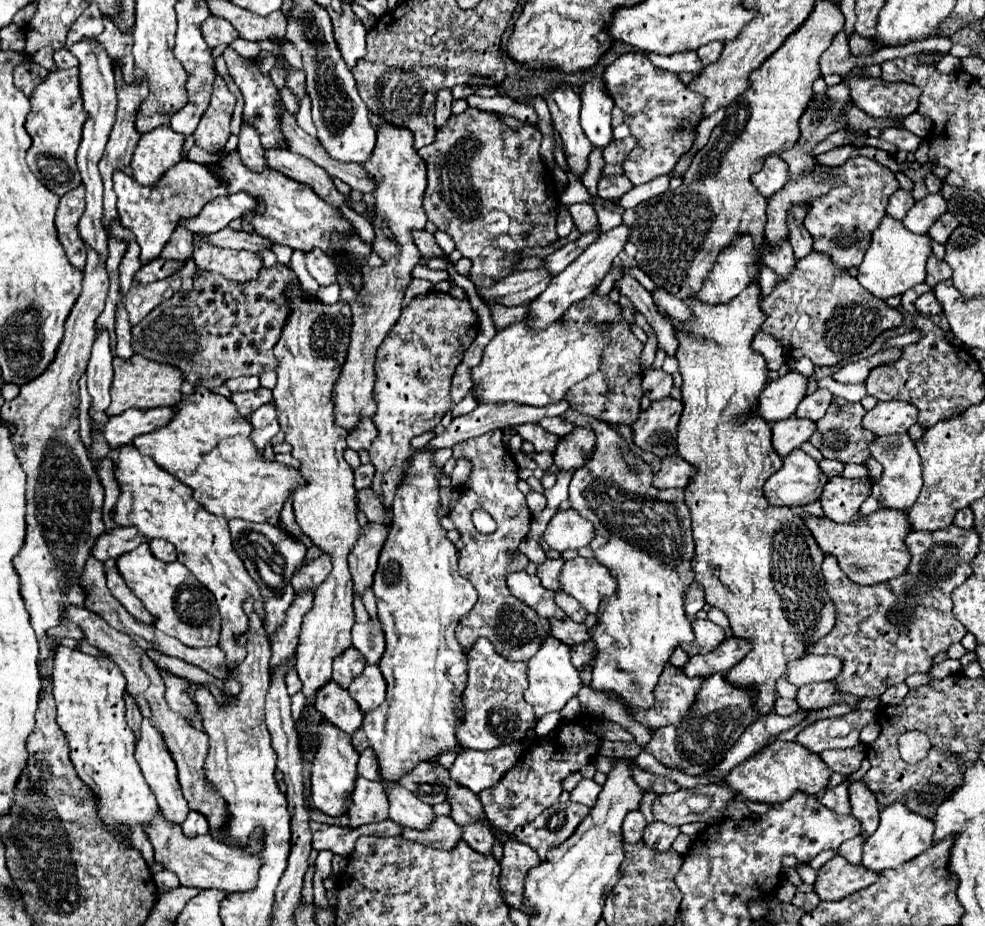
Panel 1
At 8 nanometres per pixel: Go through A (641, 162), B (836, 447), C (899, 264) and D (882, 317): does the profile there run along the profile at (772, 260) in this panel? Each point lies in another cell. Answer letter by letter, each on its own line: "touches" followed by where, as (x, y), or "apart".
A: apart
B: apart
C: apart
D: touches (790, 275)

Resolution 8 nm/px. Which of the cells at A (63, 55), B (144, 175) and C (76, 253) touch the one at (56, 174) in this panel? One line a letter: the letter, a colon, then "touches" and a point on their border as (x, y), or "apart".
A: touches (68, 67)
B: apart
C: touches (69, 190)

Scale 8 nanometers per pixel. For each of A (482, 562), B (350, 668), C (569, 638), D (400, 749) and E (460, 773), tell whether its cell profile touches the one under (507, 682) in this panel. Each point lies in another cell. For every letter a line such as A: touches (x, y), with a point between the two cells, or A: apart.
A: touches (496, 651)
B: apart
C: apart
D: touches (462, 703)
E: touches (494, 747)

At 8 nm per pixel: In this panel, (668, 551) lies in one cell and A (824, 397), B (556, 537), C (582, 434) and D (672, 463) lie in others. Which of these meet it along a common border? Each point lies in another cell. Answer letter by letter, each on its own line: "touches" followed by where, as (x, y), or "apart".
A: apart
B: touches (587, 519)
C: touches (592, 430)
D: touches (663, 490)

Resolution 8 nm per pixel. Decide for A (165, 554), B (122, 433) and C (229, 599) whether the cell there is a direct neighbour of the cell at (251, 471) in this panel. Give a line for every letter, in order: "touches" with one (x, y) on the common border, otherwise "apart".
A: apart
B: touches (158, 427)
C: touches (179, 481)

